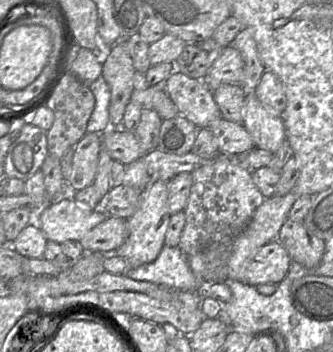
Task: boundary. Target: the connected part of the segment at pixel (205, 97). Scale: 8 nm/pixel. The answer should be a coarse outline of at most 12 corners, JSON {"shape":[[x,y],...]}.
{"shape":[[173,72],[164,87],[199,129],[222,117],[201,79]]}

